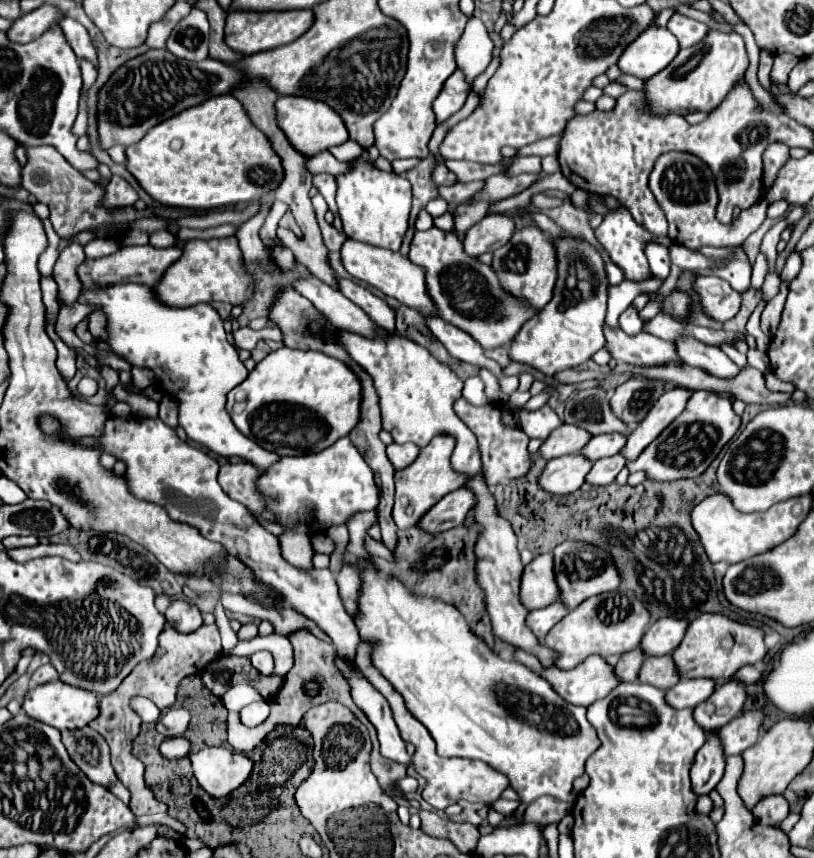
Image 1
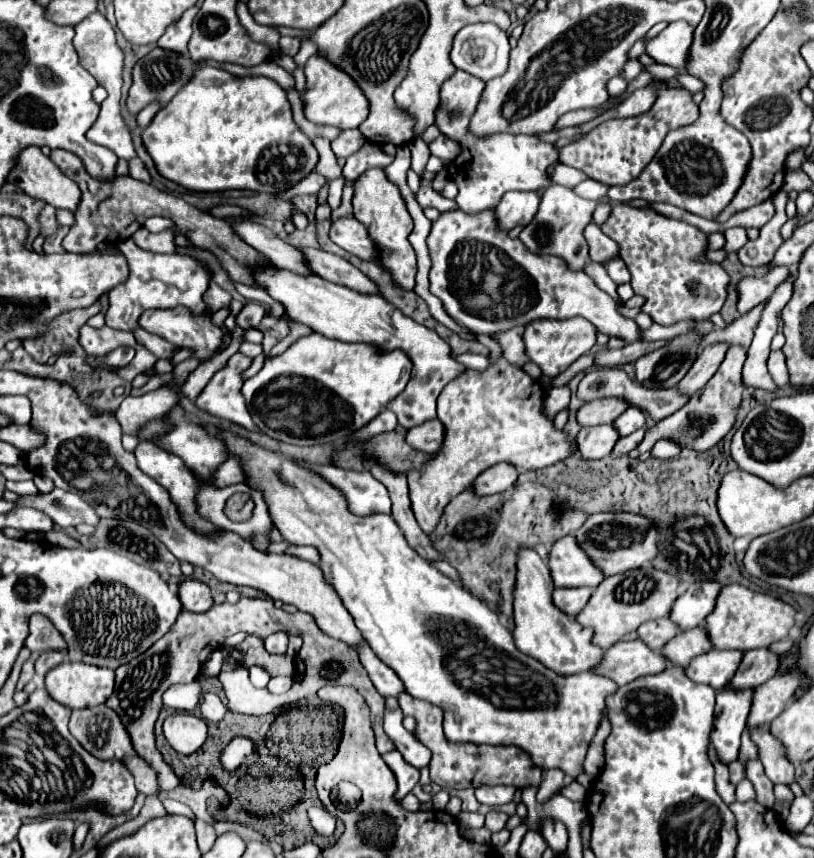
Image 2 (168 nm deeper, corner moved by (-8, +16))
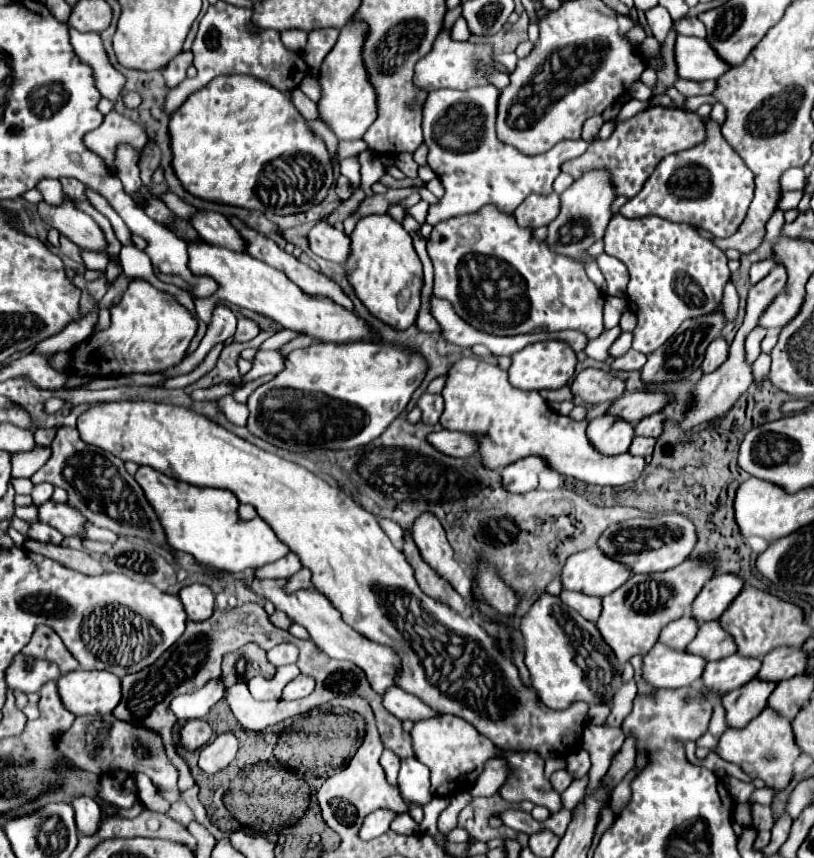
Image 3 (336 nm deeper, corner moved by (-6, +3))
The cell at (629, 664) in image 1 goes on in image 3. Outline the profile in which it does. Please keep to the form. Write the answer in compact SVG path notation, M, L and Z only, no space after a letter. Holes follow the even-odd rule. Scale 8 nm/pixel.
M683 615L677 621L671 621L667 627L663 627L659 635L659 643L671 647L671 649L685 649L689 641L697 635L697 621L691 615Z

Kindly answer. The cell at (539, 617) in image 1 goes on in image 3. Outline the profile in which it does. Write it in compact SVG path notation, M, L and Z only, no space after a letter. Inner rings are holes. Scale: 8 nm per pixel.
M561 591L559 597L567 607L575 609L587 621L597 621L599 609L601 609L601 599L599 597L589 597L589 595L575 593L575 591Z

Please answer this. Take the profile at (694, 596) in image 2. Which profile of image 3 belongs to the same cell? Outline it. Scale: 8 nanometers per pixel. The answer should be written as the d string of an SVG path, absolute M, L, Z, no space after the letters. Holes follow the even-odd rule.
M731 573L715 575L711 581L705 583L701 593L691 603L691 617L695 617L695 621L699 623L719 619L741 589L743 581L737 575L735 577L731 577Z

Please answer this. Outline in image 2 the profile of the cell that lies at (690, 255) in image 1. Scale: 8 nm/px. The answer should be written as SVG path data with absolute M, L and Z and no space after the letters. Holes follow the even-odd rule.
M785 190L777 192L773 196L773 204L775 204L775 216L773 220L761 228L761 234L757 240L747 242L741 250L739 250L739 260L745 266L753 266L753 268L761 268L767 266L775 254L775 250L781 246L783 238L781 238L781 226L787 222L787 214L785 214L785 204L789 200L789 194Z

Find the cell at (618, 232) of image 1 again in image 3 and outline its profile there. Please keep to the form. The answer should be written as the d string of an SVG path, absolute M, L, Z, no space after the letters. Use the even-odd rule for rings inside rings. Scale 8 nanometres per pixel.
M615 215L605 229L605 253L621 259L629 269L627 283L627 305L637 315L637 327L633 331L633 349L649 355L659 349L685 319L695 319L719 311L723 289L729 281L727 257L709 239L703 239L691 225L671 223L661 217L627 219Z

